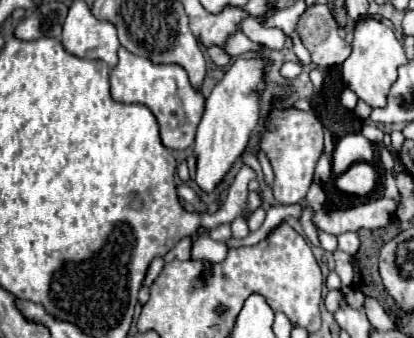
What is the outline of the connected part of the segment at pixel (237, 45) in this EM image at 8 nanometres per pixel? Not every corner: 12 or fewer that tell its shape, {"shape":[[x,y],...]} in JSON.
{"shape":[[242,32],[229,37],[225,50],[232,59],[262,54],[259,44]]}

